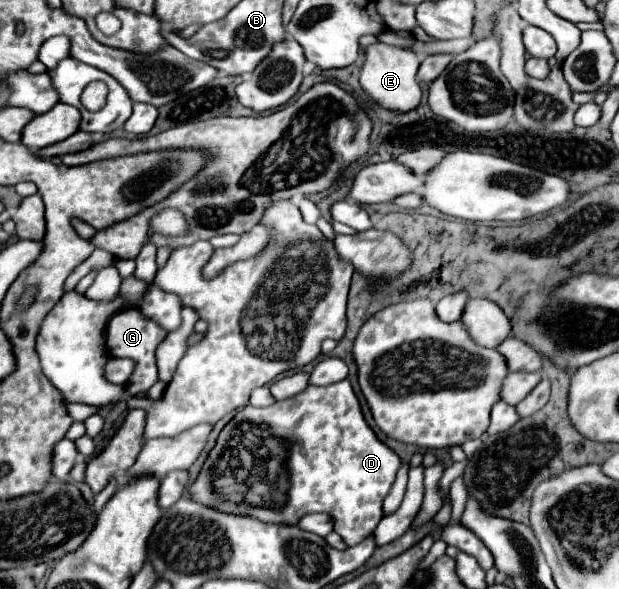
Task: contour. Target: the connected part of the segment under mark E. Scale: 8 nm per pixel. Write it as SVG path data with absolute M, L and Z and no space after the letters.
M376 42L366 48L366 60L360 70L360 86L364 94L380 108L386 108L390 112L416 110L422 100L422 90L420 84L416 82L418 66L420 66L420 58L414 52Z

